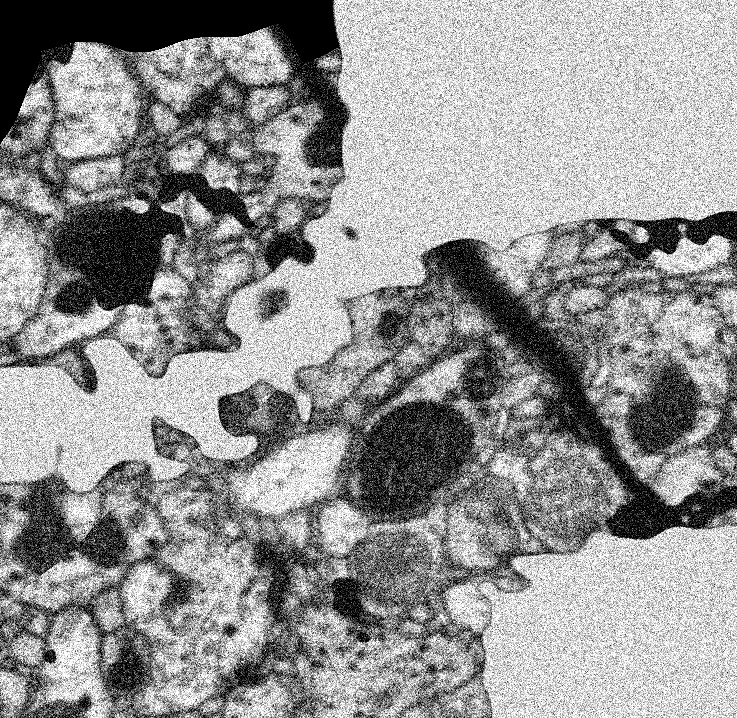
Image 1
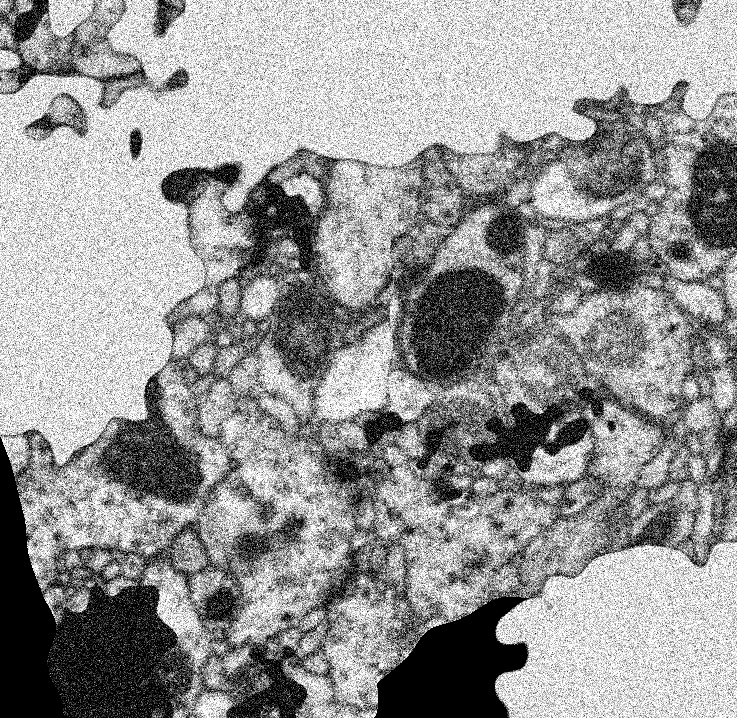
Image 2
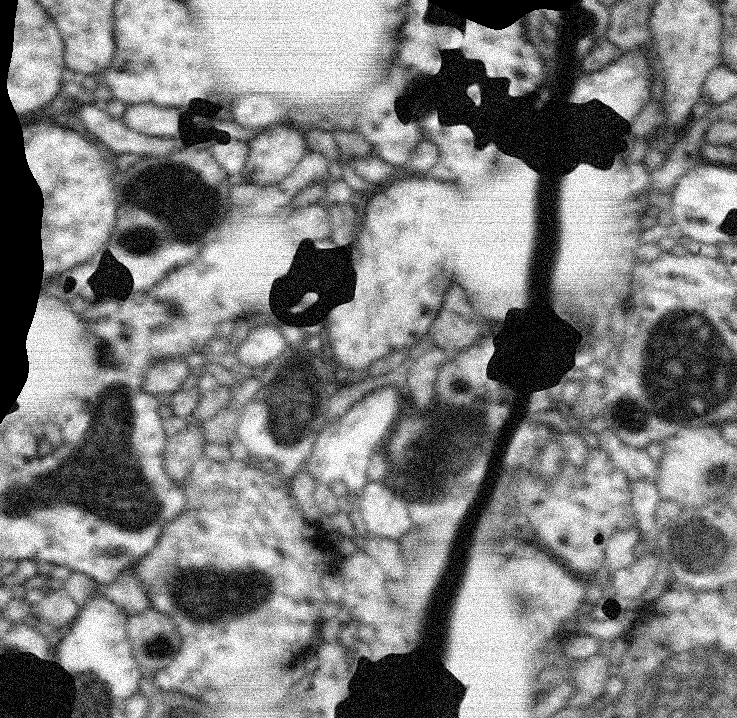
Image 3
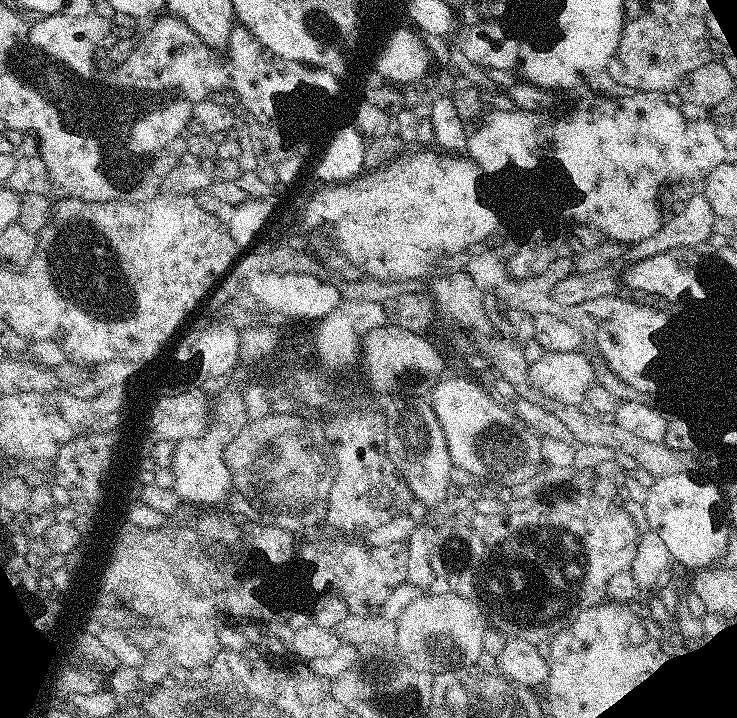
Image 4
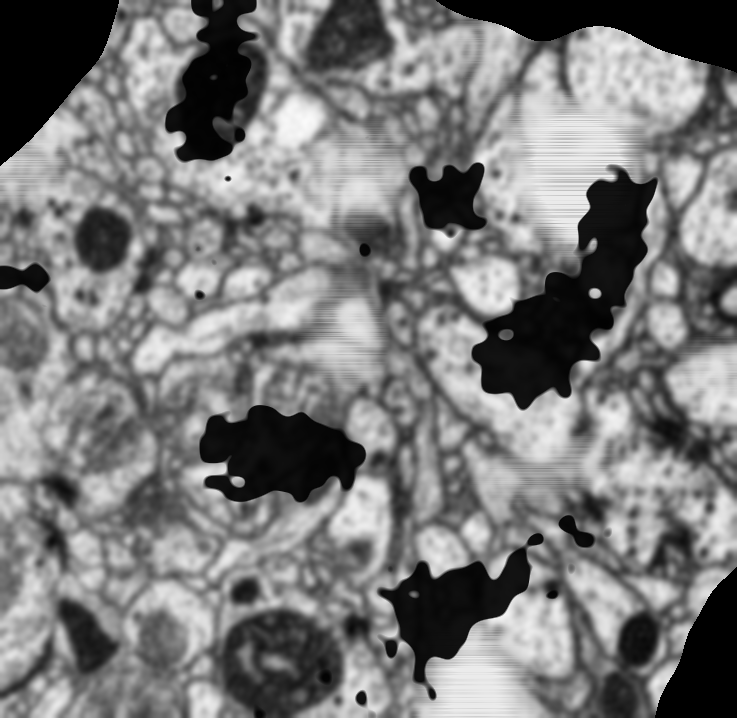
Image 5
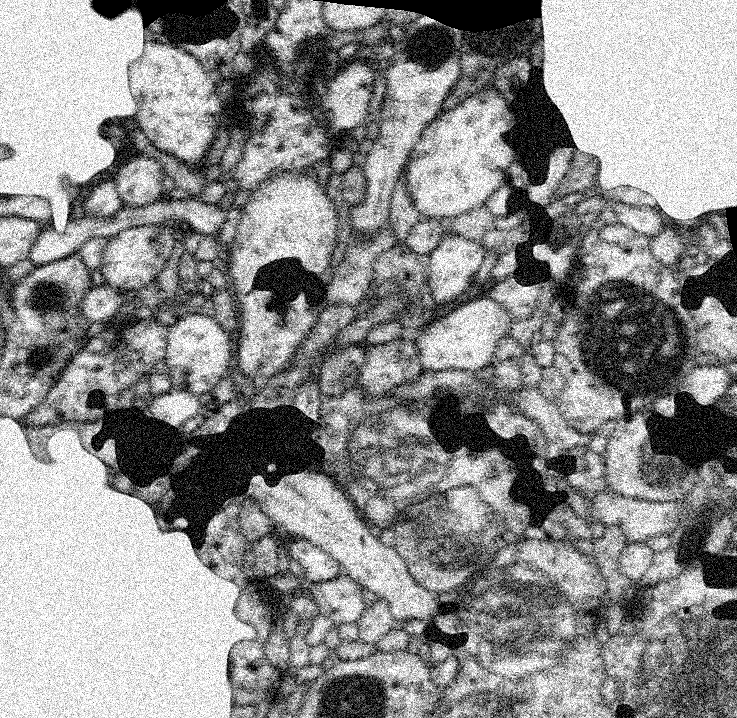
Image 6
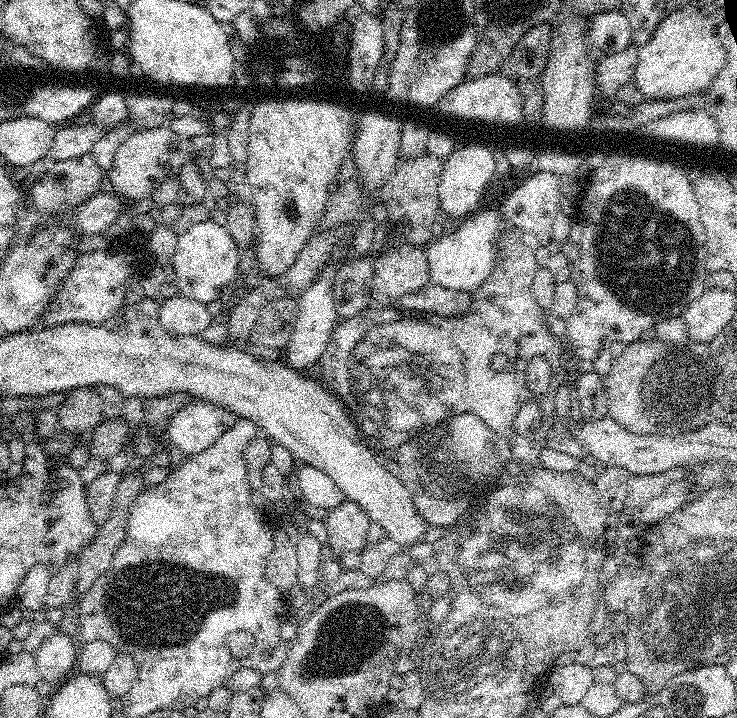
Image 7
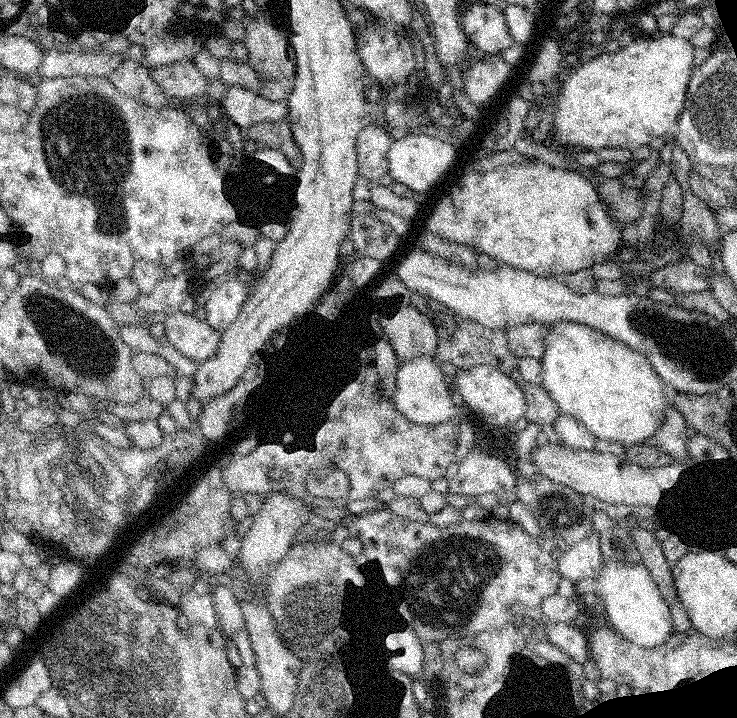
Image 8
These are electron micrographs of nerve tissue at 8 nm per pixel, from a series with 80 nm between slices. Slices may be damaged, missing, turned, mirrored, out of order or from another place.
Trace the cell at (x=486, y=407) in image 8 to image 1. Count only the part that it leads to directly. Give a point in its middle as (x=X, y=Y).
(x=514, y=249)

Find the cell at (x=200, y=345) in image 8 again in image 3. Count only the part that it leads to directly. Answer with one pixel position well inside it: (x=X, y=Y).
(x=385, y=553)

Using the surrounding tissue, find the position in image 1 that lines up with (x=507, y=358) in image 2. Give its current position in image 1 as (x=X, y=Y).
(x=457, y=502)

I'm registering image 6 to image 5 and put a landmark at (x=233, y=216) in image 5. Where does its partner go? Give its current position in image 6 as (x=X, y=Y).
(x=268, y=603)

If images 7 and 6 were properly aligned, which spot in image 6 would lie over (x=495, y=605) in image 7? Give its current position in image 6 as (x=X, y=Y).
(x=492, y=675)

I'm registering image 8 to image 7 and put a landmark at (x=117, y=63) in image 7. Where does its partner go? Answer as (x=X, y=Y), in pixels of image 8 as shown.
(x=627, y=26)

